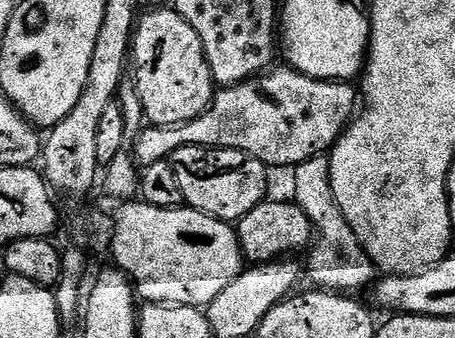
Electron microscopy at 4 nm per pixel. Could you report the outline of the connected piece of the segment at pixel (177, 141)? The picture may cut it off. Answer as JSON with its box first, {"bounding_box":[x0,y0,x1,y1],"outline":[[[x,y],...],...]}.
{"bounding_box":[130,69,358,168],"outline":[[[283,69],[269,70],[255,79],[248,79],[233,87],[217,90],[211,105],[189,123],[179,123],[176,127],[145,126],[135,136],[130,151],[136,160],[137,168],[171,160],[172,154],[183,147],[221,147],[234,149],[262,161],[268,167],[286,166],[295,168],[302,161],[315,155],[331,152],[332,146],[340,140],[340,134],[352,122],[358,111],[358,91],[351,82],[315,79],[306,77],[300,71]]]}

